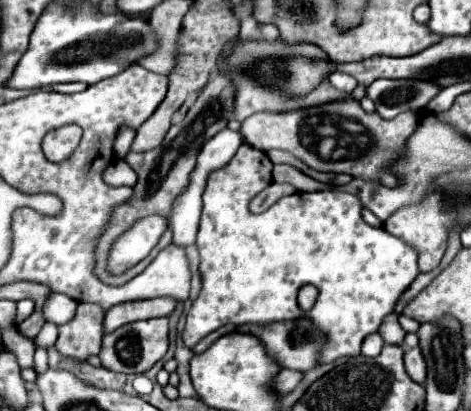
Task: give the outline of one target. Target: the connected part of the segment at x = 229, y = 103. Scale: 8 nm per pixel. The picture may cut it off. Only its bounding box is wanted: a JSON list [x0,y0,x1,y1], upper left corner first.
[97,61,235,285]

